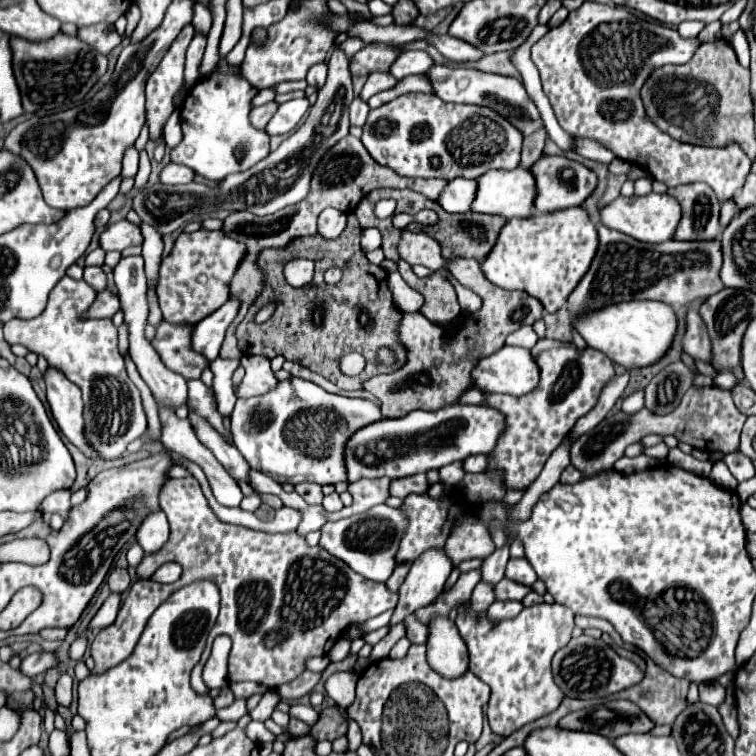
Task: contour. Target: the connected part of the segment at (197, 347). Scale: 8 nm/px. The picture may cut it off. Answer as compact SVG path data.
M229 299L223 307L219 307L219 311L211 313L207 319L199 321L193 327L191 347L193 347L193 351L201 353L209 363L219 355L223 335L225 335L227 327L231 325L231 321L235 319L237 307L239 307L239 301Z

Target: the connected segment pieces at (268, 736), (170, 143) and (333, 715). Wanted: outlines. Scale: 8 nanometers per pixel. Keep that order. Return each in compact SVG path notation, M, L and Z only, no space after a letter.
M251 721L251 723L245 727L245 733L247 733L249 739L255 741L255 743L265 743L265 741L273 743L273 741L275 741L275 735L273 735L263 723L259 723L259 721Z
M165 125L165 133L163 133L165 137L165 145L167 147L175 147L175 143L179 143L179 139L181 139L181 131L179 131L179 127L177 125Z
M325 707L321 709L321 717L317 725L309 731L309 735L315 737L315 741L333 741L337 737L343 737L347 733L347 719L337 707Z

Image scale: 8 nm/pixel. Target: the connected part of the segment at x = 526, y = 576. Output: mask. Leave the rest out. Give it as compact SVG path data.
M521 557L521 559L509 559L505 577L513 579L517 583L523 583L523 585L533 585L537 581L537 573L533 571L531 563L525 557Z

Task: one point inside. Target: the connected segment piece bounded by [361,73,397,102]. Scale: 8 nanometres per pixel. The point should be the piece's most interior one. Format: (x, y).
(377, 82)

